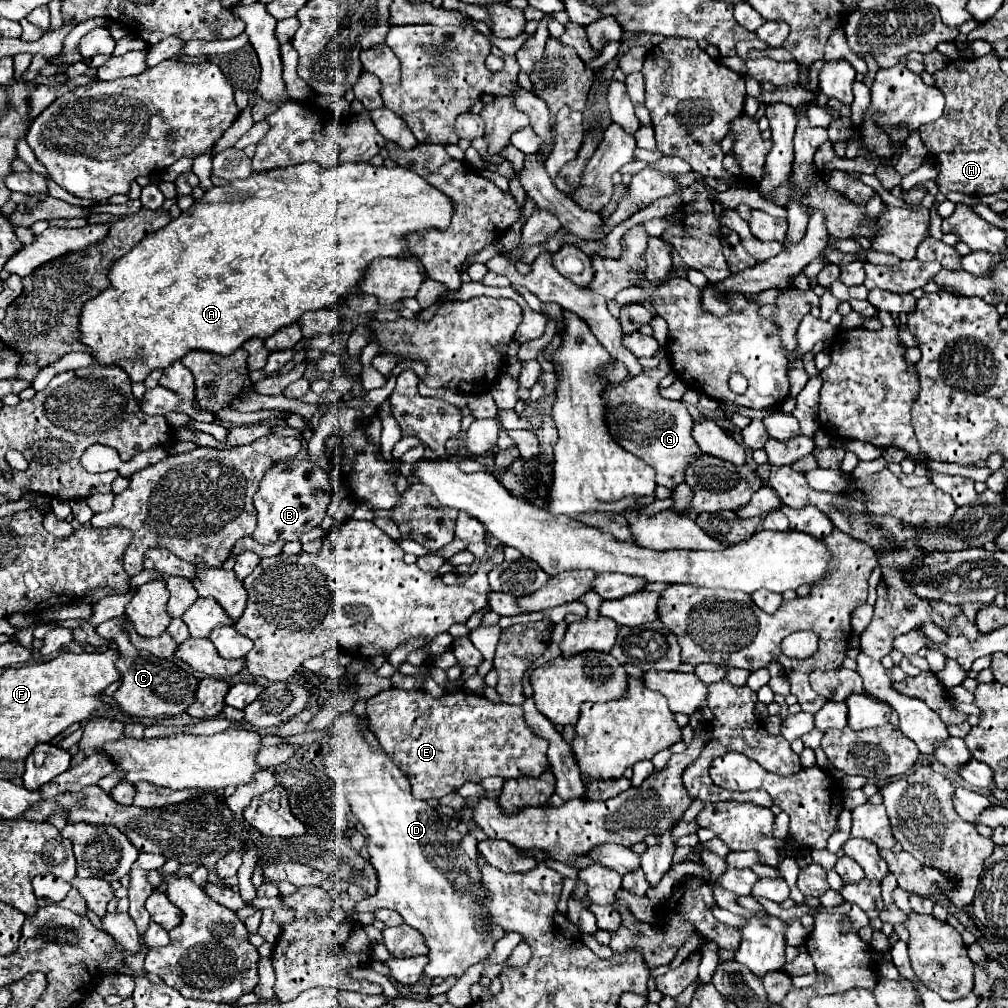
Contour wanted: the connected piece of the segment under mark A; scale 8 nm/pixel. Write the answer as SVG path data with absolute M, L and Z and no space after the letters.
M306 162L298 166L288 166L282 170L272 170L266 174L252 174L246 180L234 180L224 186L214 186L204 192L202 198L194 200L194 204L184 210L178 218L170 220L164 228L148 234L138 242L130 252L126 252L120 260L116 260L110 270L108 270L108 280L110 286L100 292L96 298L84 302L80 310L80 322L78 322L78 340L90 350L88 354L94 358L94 364L98 366L118 366L122 368L132 382L144 382L144 378L160 368L164 370L172 362L184 358L186 352L190 350L202 350L202 352L212 352L220 356L230 356L236 348L240 348L246 340L250 338L268 338L276 330L290 326L298 322L298 318L304 312L310 310L320 310L326 306L336 304L338 300L346 298L350 290L356 286L362 270L374 260L382 256L392 256L400 258L406 250L406 234L408 232L424 232L426 228L446 228L450 224L454 212L454 204L450 200L434 190L422 176L416 172L404 168L404 166L372 166L372 164L352 164L352 162L342 162L334 168L322 168L318 164Z

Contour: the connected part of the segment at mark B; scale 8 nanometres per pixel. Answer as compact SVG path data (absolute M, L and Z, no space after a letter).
M292 458L288 462L274 464L274 468L270 468L264 474L254 494L258 526L252 538L260 544L274 544L278 540L284 540L284 542L300 540L304 532L316 528L322 522L322 518L326 516L330 496L332 496L330 478L314 462L306 458Z

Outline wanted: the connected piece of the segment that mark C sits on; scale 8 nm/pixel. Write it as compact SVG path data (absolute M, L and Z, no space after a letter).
M126 614L112 618L112 620L106 620L100 626L96 626L98 634L104 638L110 638L116 644L116 650L120 654L116 668L122 674L122 686L114 692L114 700L120 704L120 708L124 712L134 714L134 716L154 718L154 716L182 714L194 702L198 678L192 672L178 668L172 660L160 660L160 658L152 656L150 652L142 652L142 650L134 648L126 630L122 630L126 624L124 620L128 620Z

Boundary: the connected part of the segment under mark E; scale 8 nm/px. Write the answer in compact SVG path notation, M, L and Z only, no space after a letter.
M390 688L374 698L368 700L366 716L372 722L374 734L380 746L386 750L388 756L400 764L410 776L412 794L418 800L442 798L450 792L458 792L458 788L466 782L482 782L488 776L502 776L502 778L538 778L546 768L546 750L548 740L536 736L524 720L522 706L510 704L494 704L482 694L470 694L466 690L444 692L440 698L430 696L428 690L404 690L404 688Z

